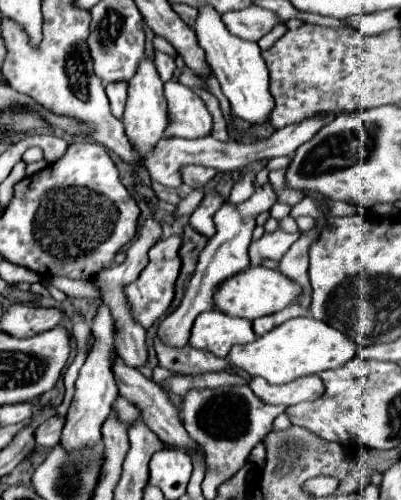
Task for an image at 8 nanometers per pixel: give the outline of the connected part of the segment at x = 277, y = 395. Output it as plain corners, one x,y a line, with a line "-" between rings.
302,376
300,380
292,380
282,386
268,384
264,378
252,378
250,388
260,400
268,404
284,404
284,406
316,400
324,394
324,384
318,376

